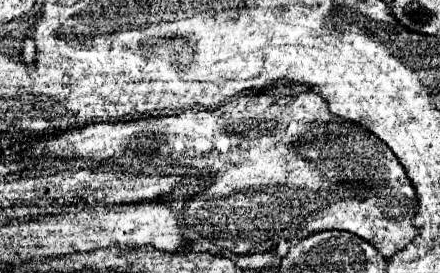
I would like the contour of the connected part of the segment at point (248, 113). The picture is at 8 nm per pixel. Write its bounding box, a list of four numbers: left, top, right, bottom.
[27,91,417,257]

